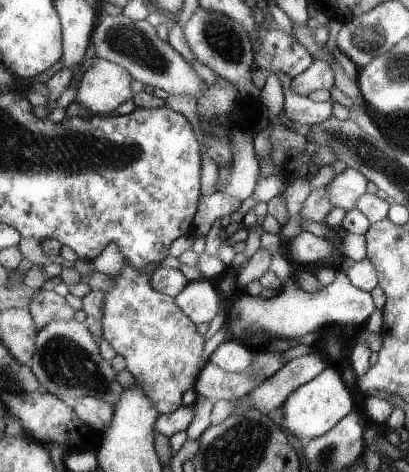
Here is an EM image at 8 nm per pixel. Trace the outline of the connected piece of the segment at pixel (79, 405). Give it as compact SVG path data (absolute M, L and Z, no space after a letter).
M98 397L75 398L72 402L73 409L78 418L94 431L101 432L104 436L107 428L113 421L113 408L109 402Z

